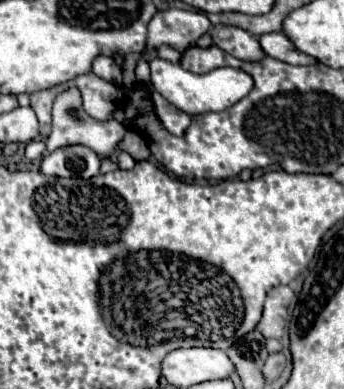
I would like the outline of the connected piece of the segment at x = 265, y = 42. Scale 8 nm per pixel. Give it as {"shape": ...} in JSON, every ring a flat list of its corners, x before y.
{"shape":[[283,32,263,34,263,36,259,36,259,44,263,46,263,50,265,50,267,56,277,58,277,60,287,62,287,64,309,66,309,64,315,64,317,62,313,56,307,56,307,54,299,52,295,48,295,44,291,44,291,40,287,40,287,36]]}

